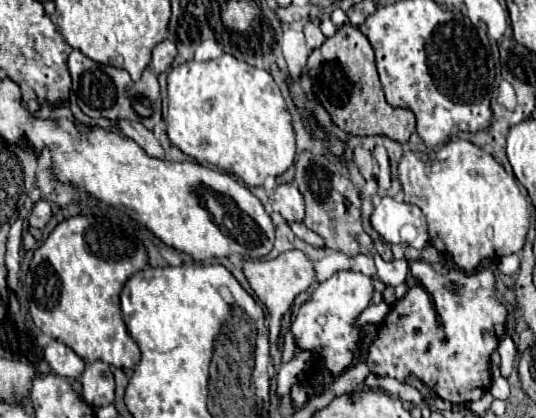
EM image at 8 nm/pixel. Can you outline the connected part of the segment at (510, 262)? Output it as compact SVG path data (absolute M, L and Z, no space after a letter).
M508 255L508 257L502 257L502 259L498 261L498 269L500 269L500 273L504 273L504 275L514 275L514 273L518 271L518 267L520 267L518 255Z

